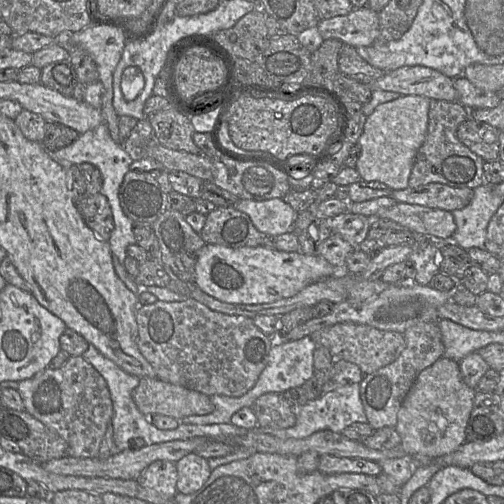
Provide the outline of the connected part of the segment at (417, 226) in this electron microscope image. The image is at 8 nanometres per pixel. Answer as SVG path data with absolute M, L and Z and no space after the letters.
M395 203L391 207L380 209L376 217L395 221L419 238L432 239L439 243L451 241L456 230L451 211L418 204Z

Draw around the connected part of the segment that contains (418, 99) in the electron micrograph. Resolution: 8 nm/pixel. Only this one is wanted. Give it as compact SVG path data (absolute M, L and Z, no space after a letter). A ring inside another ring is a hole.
M401 95L379 104L366 118L358 144L360 155L356 169L361 179L378 181L392 190L407 188L417 152L423 144L428 128L430 99L422 95Z

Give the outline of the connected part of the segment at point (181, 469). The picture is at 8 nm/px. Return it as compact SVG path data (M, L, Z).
M192 452L176 463L178 471L177 492L185 495L200 490L211 475L208 460Z

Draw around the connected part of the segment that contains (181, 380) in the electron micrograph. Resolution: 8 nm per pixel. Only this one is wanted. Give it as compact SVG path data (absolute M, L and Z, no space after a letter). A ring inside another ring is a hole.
M192 298L174 302L157 300L149 305L140 304L136 311L136 322L138 349L155 370L157 378L207 396L240 397L247 393L266 367L269 352L274 344L274 338L263 333L252 318L214 311Z

